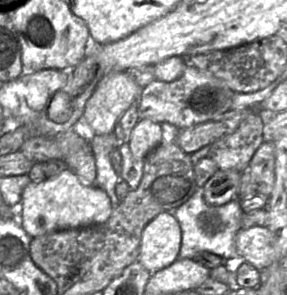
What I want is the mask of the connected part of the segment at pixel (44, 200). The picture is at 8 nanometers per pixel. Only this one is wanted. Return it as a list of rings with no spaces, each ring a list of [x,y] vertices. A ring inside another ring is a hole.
[[[64,169],[45,181],[31,181],[24,188],[18,207],[18,219],[22,228],[33,239],[55,231],[105,223],[112,210],[112,203],[104,190],[96,185],[85,185],[73,171]]]

